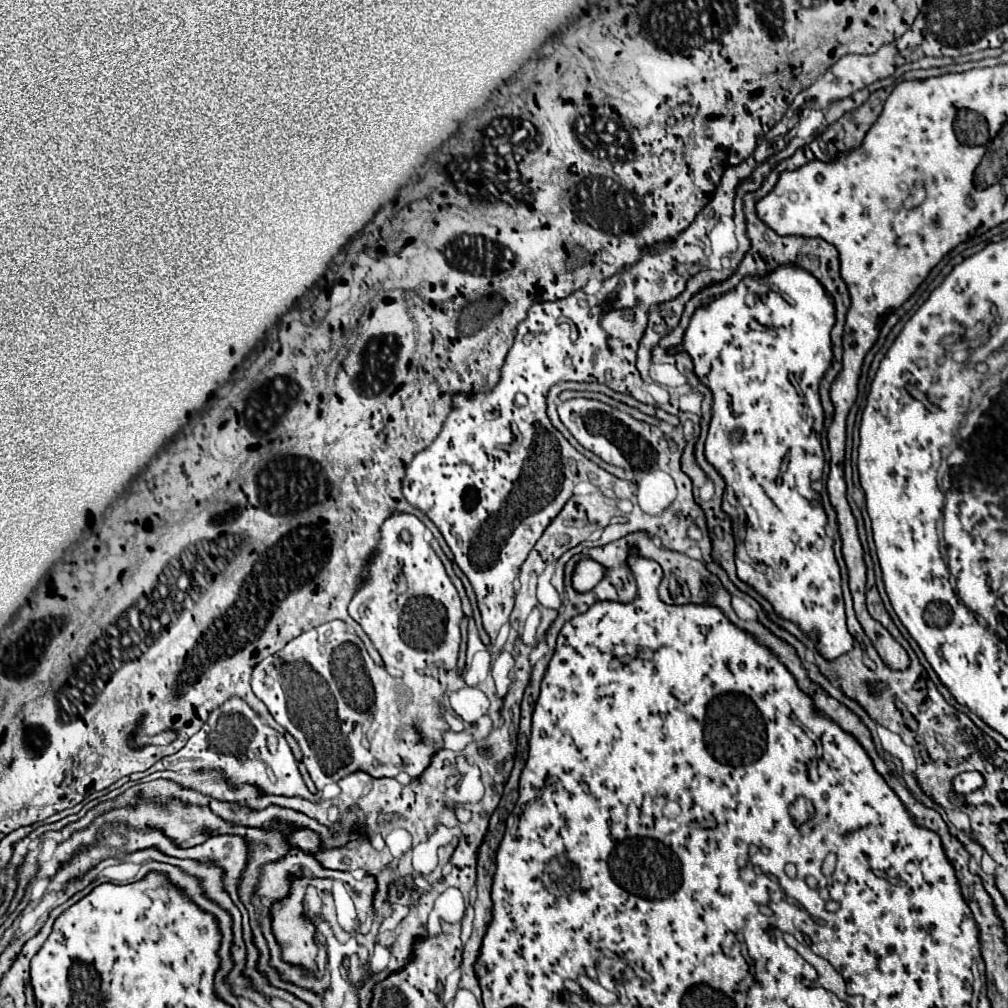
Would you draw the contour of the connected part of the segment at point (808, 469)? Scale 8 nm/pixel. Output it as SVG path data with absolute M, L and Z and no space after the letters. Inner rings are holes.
M782 264L782 266L774 268L774 270L768 270L764 276L742 278L736 284L734 290L730 290L730 292L722 294L722 296L716 296L708 306L696 308L696 312L694 312L694 316L690 320L690 326L684 332L682 344L668 348L668 354L688 352L690 358L692 358L692 362L694 362L694 374L696 374L696 378L704 386L708 386L710 392L712 392L712 420L710 420L708 438L706 438L706 444L704 444L704 454L706 454L706 460L720 472L720 476L724 478L726 486L732 488L738 504L746 512L746 540L744 540L744 544L746 544L746 552L756 562L756 564L750 564L750 568L736 568L738 578L740 578L740 572L742 572L742 582L750 584L760 596L764 596L772 604L774 612L780 618L794 622L810 640L814 640L818 652L826 660L836 660L836 658L840 658L842 654L848 654L854 648L854 638L852 638L852 634L848 632L848 626L846 626L844 598L842 598L842 586L840 586L842 584L842 580L840 580L840 568L838 568L838 562L834 558L832 538L826 536L826 528L824 528L826 526L826 514L824 514L824 508L822 508L822 498L820 498L820 494L816 490L812 490L812 482L822 478L822 468L824 468L824 452L822 452L822 444L820 444L820 434L824 430L824 410L822 410L822 404L820 404L818 388L820 388L820 380L824 378L826 370L830 368L830 364L834 360L832 342L830 342L830 330L832 330L834 322L836 322L834 298L820 284L820 280L814 274L806 272L804 268L800 268L796 264ZM752 280L754 282L766 282L766 286L770 286L768 292L766 292L766 296L758 296L758 294L750 292L748 282L752 282ZM786 458L788 458L788 466L786 466L786 472L782 474L780 466L782 466L782 462L786 462Z

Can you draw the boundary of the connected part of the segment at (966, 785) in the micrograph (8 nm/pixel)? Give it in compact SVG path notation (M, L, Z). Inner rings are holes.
M976 771L964 772L952 780L952 788L956 794L970 794L982 786L982 776Z

